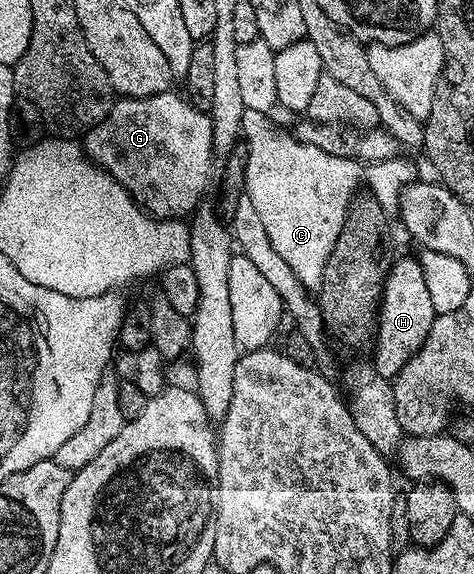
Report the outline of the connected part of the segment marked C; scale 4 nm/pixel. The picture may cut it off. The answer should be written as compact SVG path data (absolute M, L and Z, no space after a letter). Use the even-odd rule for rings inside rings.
M247 112L243 115L243 124L241 127L242 137L245 139L246 146L248 147L248 167L245 170L246 195L249 200L253 200L253 208L257 208L257 216L261 216L261 221L265 223L265 233L269 235L269 244L277 252L277 256L281 256L281 260L285 260L285 264L289 264L289 268L293 268L293 272L297 276L297 280L301 280L301 284L306 286L308 291L315 292L323 285L323 273L325 272L325 264L329 260L329 252L333 252L333 244L337 244L337 236L341 232L341 228L345 224L345 216L347 210L351 207L351 199L355 197L359 186L363 182L363 177L367 174L367 182L369 185L370 193L375 195L375 199L381 204L381 208L388 212L395 212L399 209L399 197L405 187L410 182L416 181L417 174L415 174L415 166L409 162L404 156L396 156L385 160L384 162L376 162L371 165L364 165L364 163L353 158L342 158L341 156L333 156L329 152L321 152L321 148L313 148L313 144L303 142L295 137L294 133L283 130L278 130L277 127L271 123L272 119L268 115L261 112Z

